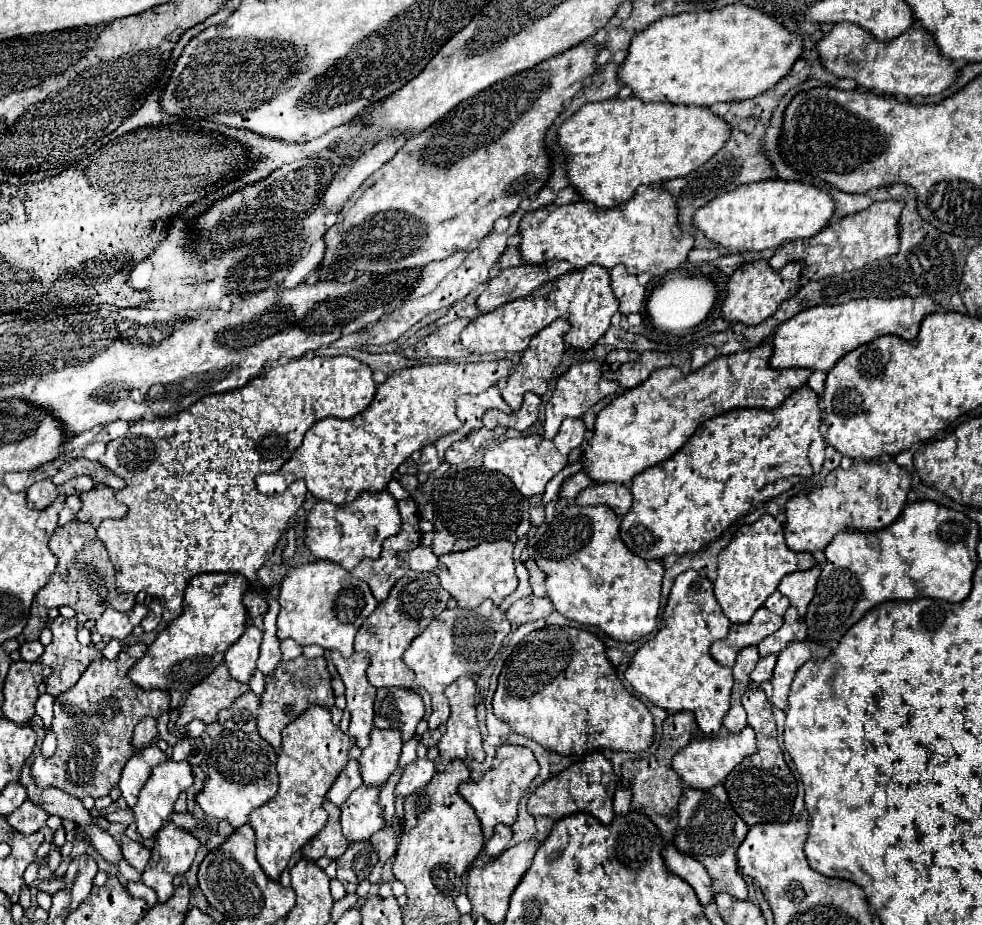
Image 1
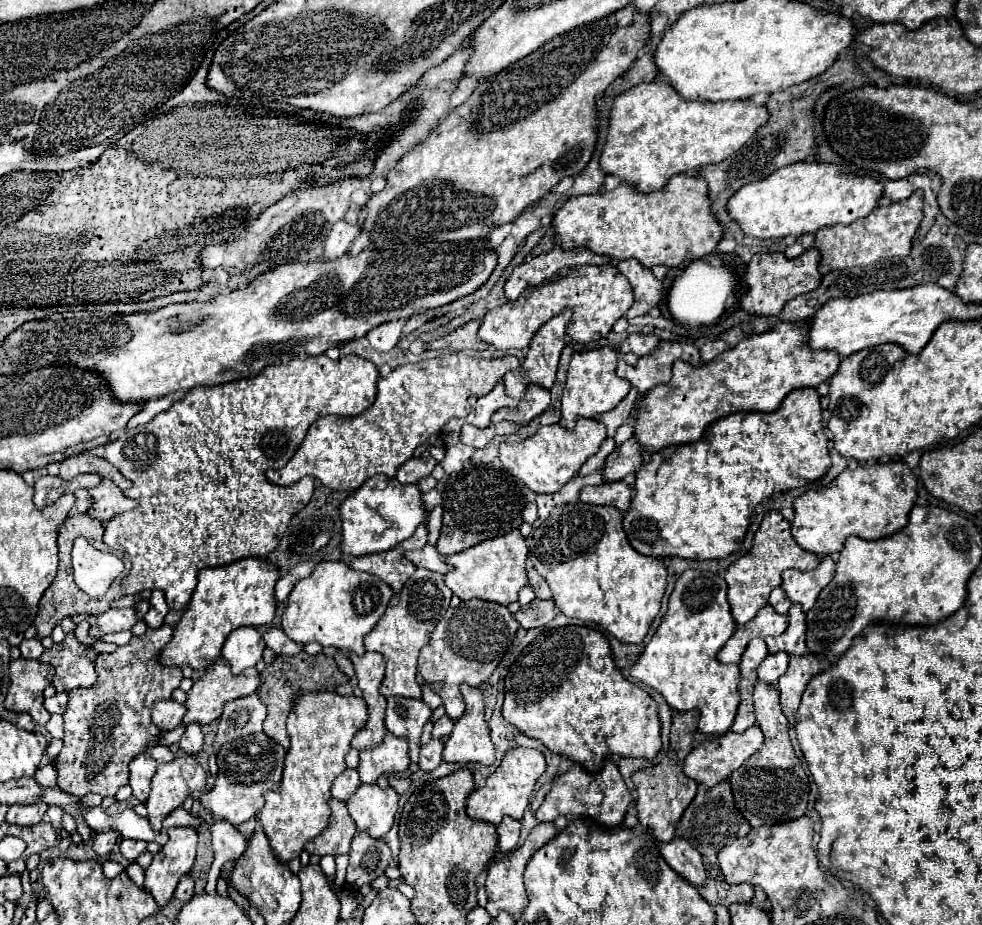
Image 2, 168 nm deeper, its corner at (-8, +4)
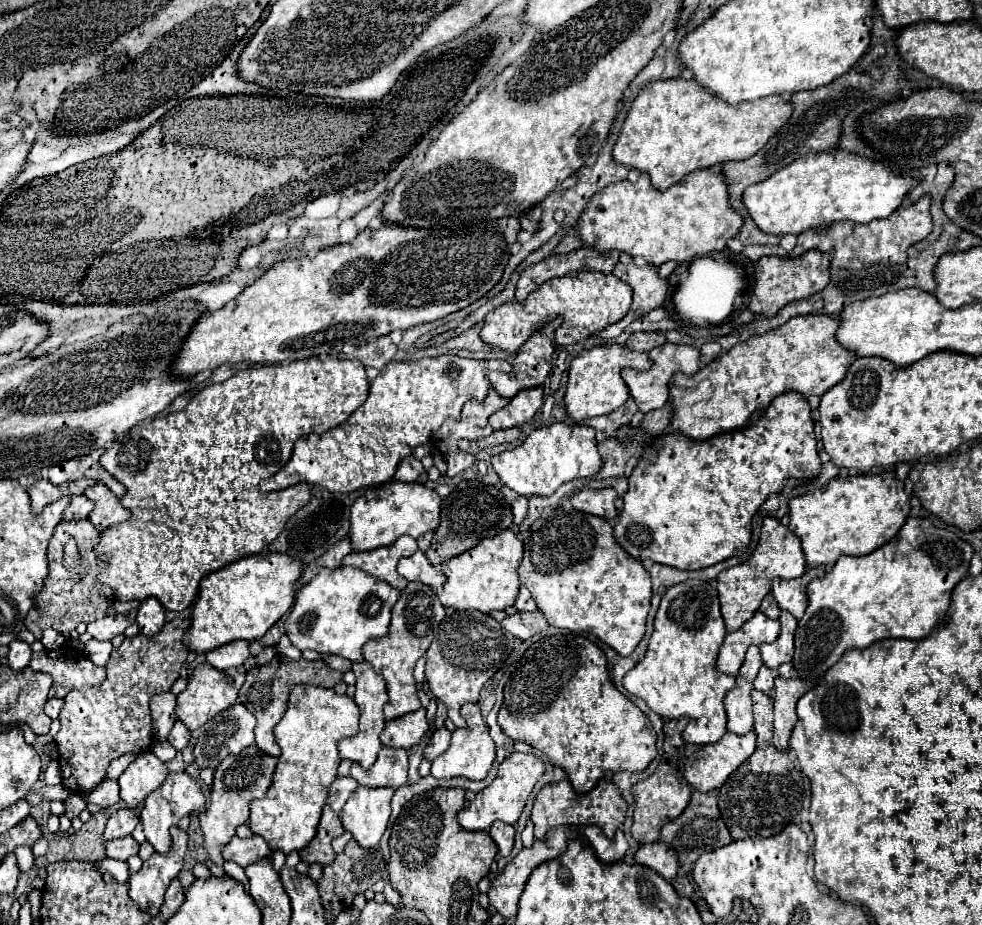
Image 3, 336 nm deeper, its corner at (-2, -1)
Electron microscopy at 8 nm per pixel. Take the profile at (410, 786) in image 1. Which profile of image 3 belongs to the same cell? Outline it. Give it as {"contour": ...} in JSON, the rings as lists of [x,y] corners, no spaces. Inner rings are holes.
{"contour":[[[444,726],[444,728],[438,728],[432,736],[432,740],[428,742],[426,750],[424,750],[424,758],[428,760],[434,760],[436,756],[440,756],[448,746],[450,746],[450,730]]]}

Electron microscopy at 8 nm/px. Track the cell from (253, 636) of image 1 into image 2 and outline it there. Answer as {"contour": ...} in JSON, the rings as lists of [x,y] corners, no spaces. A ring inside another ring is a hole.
{"contour":[[[238,627],[228,635],[222,647],[222,657],[232,665],[232,673],[240,675],[244,669],[256,667],[264,649],[266,643],[256,627]]]}

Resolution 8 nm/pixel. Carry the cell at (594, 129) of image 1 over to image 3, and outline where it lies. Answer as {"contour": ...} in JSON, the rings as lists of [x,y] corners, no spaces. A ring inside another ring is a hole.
{"contour":[[[656,80],[634,100],[622,132],[614,144],[614,160],[648,172],[654,188],[666,190],[698,168],[754,156],[792,116],[790,100],[770,96],[762,100],[726,104],[696,80]]]}

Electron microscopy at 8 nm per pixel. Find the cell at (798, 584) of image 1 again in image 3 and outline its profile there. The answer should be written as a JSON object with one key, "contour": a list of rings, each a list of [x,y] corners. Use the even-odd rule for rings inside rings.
{"contour":[[[822,566],[818,568],[810,568],[806,570],[800,578],[794,580],[782,580],[776,578],[772,582],[772,596],[778,602],[780,610],[788,610],[796,620],[800,620],[804,616],[806,610],[806,586],[810,580],[814,578],[822,578],[826,572]]]}

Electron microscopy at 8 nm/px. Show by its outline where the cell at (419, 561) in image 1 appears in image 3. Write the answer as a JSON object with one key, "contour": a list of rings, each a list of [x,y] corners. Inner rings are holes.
{"contour":[[[416,552],[414,556],[408,556],[408,558],[402,558],[400,562],[398,562],[398,572],[408,580],[408,582],[414,582],[414,580],[418,580],[418,582],[422,582],[422,584],[426,584],[426,586],[432,586],[432,588],[440,588],[442,584],[444,584],[444,572],[442,570],[438,570],[438,568],[434,568],[428,560],[426,560],[426,556],[424,556],[424,552]]]}

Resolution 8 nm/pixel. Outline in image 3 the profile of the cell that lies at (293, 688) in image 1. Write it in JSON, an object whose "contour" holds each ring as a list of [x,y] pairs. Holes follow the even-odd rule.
{"contour":[[[276,654],[268,664],[264,666],[254,666],[248,674],[246,674],[246,682],[238,692],[238,700],[256,716],[256,746],[270,754],[270,756],[280,756],[280,748],[274,740],[274,726],[282,720],[284,712],[286,712],[286,704],[288,704],[288,694],[294,686],[298,684],[312,684],[312,686],[326,686],[326,688],[334,688],[334,684],[338,684],[342,680],[342,672],[328,668],[322,660],[314,660],[308,662],[304,658],[300,660],[290,660],[284,654]]]}

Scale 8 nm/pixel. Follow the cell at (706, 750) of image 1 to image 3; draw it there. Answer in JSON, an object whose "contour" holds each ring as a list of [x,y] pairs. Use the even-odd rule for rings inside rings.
{"contour":[[[726,732],[718,742],[696,750],[684,766],[684,778],[698,790],[710,792],[720,788],[726,778],[756,750],[756,734],[744,736]]]}

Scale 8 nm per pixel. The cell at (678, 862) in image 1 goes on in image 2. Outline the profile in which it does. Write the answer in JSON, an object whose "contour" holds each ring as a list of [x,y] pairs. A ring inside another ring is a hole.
{"contour":[[[676,837],[670,843],[660,843],[660,853],[666,859],[666,863],[692,885],[702,887],[706,883],[708,873],[702,855],[686,839]]]}

